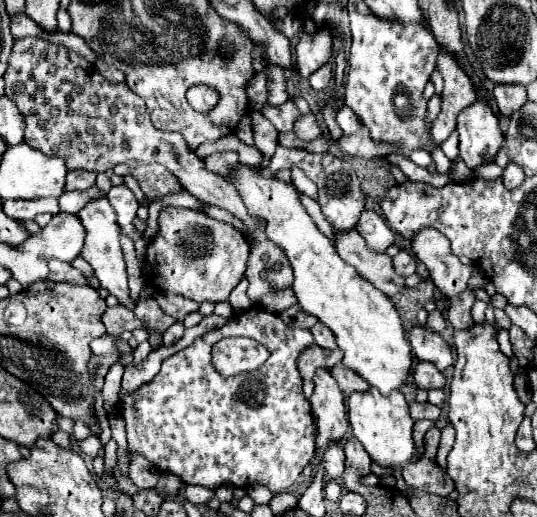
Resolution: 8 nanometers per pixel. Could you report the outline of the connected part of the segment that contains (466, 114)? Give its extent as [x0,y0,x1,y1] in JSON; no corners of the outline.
[456,99,504,171]

